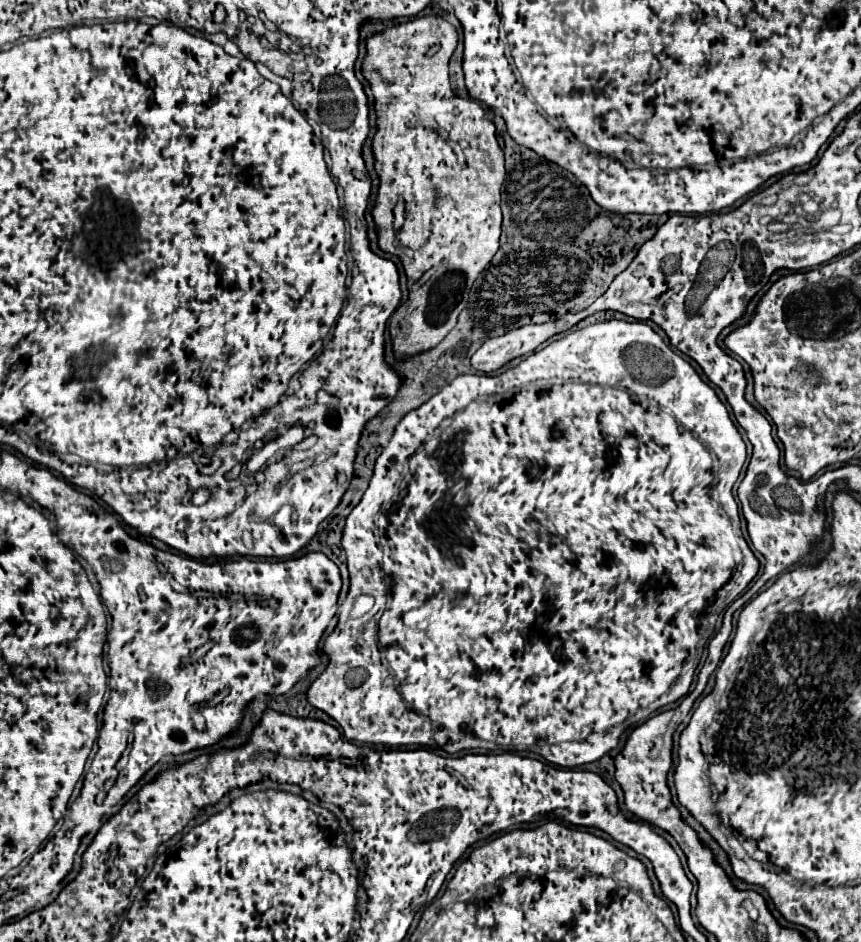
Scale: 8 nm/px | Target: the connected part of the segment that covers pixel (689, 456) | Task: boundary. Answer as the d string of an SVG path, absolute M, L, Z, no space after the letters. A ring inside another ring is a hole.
M608 320L608 322L598 322L592 326L586 326L582 330L574 330L566 334L564 338L548 344L536 354L530 354L524 358L516 368L508 368L502 374L460 374L456 376L442 392L432 396L428 402L424 402L420 408L412 410L402 418L402 422L396 426L392 440L388 446L382 450L382 454L376 460L374 476L372 478L386 478L384 482L370 482L368 490L364 492L362 500L352 508L352 512L346 518L344 532L342 532L342 548L346 550L348 556L348 572L350 572L350 587L345 598L343 609L339 609L339 618L336 628L326 636L322 652L328 656L328 666L320 672L320 676L312 682L308 688L308 702L324 710L330 718L334 718L344 732L344 738L350 742L358 744L374 744L374 746L388 746L388 748L398 748L398 746L430 746L430 748L440 748L448 754L454 754L458 750L470 750L470 748L480 748L482 742L490 742L496 748L504 752L534 752L546 758L554 766L564 766L564 768L574 768L582 766L588 762L600 760L604 754L614 750L620 744L622 734L652 716L658 708L676 702L680 696L688 694L690 684L694 680L694 672L698 668L698 663L702 655L702 648L698 648L700 640L708 640L712 630L716 626L718 616L748 588L748 584L754 580L758 574L760 562L754 556L752 548L746 544L741 532L740 516L738 516L738 506L732 498L732 486L738 480L740 468L746 460L746 446L744 440L740 438L738 428L730 420L730 414L726 410L726 404L720 400L718 392L704 382L696 370L680 358L646 322L638 320ZM648 376L668 376L662 382L648 382Z

